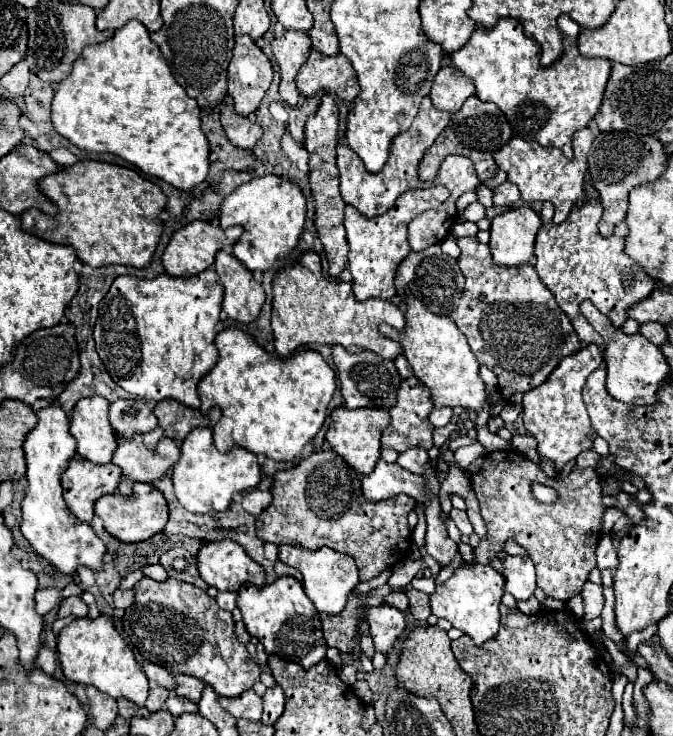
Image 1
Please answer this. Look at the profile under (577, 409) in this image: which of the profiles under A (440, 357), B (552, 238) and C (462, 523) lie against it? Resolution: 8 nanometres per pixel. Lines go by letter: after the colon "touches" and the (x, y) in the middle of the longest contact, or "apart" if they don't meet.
A: apart
B: touches (595, 344)
C: apart

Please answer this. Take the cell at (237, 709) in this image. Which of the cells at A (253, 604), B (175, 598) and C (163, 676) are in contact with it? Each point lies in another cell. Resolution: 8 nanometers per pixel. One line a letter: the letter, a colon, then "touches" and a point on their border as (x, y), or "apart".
A: apart
B: touches (236, 697)
C: apart

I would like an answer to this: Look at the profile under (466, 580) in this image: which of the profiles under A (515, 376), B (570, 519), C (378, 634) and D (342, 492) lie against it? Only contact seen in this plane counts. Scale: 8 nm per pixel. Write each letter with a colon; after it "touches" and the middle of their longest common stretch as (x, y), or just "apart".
A: apart
B: touches (479, 563)
C: apart
D: apart

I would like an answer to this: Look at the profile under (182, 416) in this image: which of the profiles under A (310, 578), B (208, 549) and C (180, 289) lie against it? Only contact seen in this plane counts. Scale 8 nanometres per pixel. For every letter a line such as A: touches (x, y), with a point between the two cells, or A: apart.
A: apart
B: apart
C: touches (179, 402)

